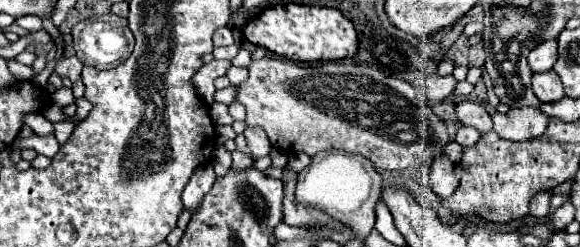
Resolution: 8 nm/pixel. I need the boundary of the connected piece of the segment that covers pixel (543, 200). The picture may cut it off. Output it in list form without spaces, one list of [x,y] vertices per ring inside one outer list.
[[[541,191],[541,193],[537,193],[535,199],[531,201],[531,211],[529,211],[529,215],[535,217],[535,219],[545,217],[545,215],[549,213],[549,199],[551,199],[551,195],[553,195],[551,191]]]

